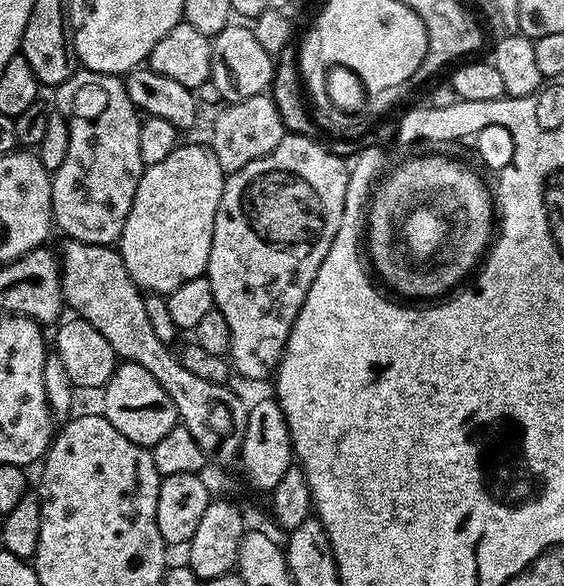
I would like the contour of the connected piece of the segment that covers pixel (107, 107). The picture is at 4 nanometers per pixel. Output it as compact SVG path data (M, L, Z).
M77 70L56 89L55 111L70 126L70 150L52 177L52 219L67 239L115 245L132 209L145 165L138 150L141 113L130 102L124 80Z

